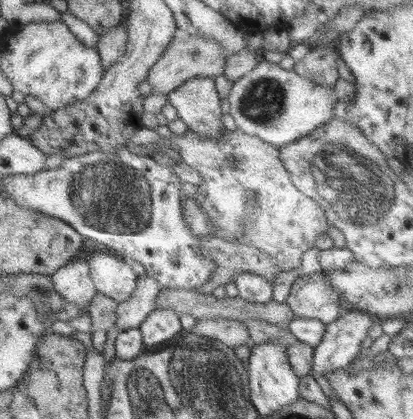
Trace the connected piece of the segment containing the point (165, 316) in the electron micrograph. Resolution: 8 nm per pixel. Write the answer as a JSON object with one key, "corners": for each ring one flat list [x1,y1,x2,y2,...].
{"corners":[[170,309,153,310,138,328,145,346,165,343,182,330,179,315]]}

